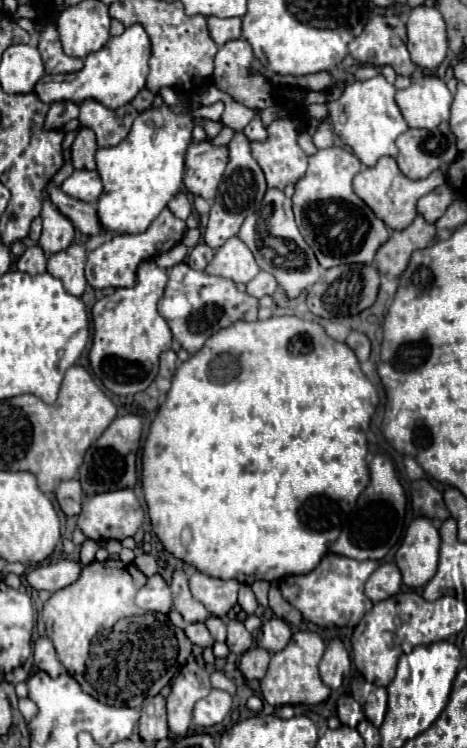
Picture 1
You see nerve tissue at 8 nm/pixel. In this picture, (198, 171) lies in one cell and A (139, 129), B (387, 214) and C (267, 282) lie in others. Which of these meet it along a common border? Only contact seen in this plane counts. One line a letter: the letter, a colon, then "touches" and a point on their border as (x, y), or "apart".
A: touches (184, 165)
B: apart
C: apart

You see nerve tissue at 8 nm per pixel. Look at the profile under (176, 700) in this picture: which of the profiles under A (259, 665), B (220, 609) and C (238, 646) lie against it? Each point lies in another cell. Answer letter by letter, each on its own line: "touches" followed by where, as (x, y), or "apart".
A: apart
B: apart
C: apart

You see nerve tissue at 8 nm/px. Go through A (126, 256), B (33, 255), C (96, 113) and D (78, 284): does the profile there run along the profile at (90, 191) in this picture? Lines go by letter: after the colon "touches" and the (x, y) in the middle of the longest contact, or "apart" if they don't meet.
A: apart
B: apart
C: apart
D: apart

